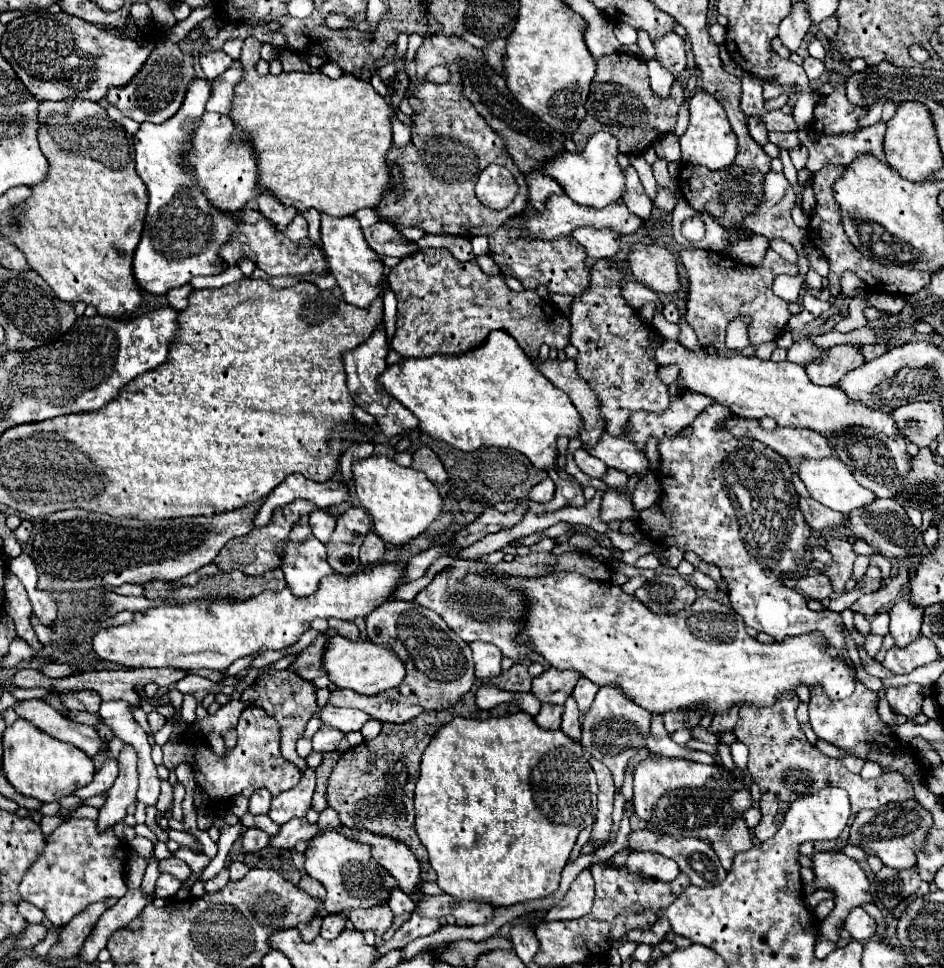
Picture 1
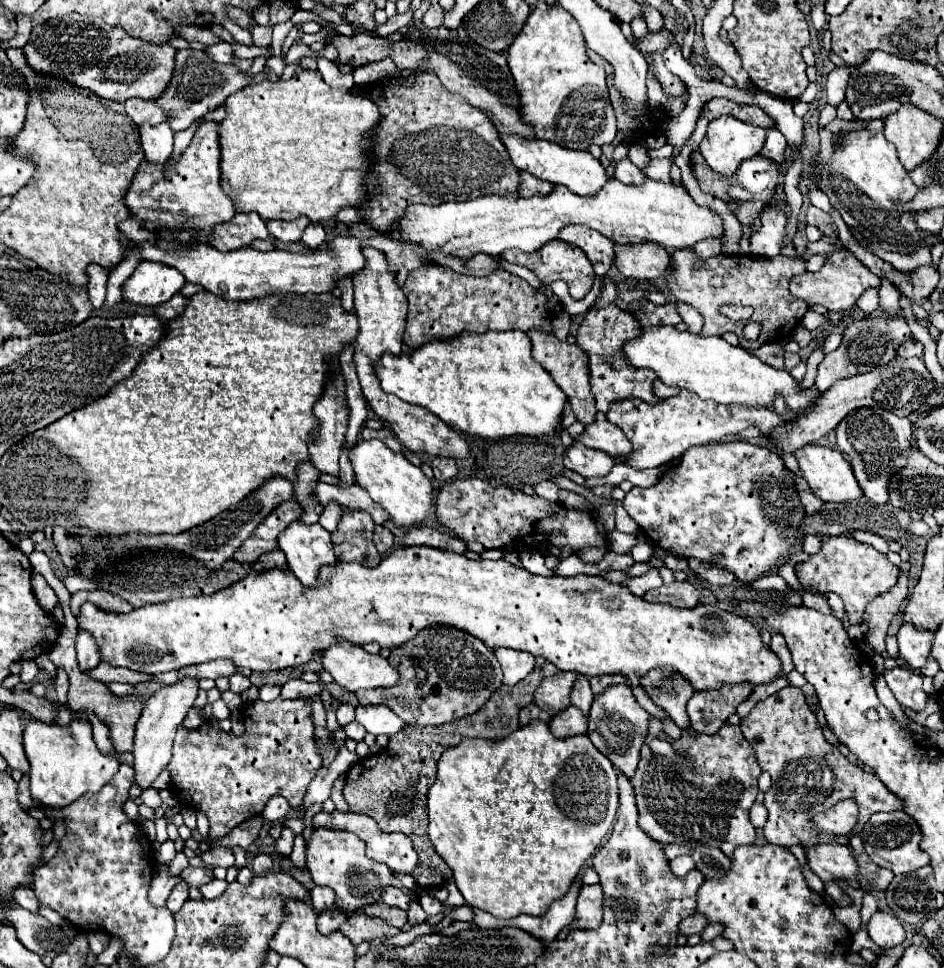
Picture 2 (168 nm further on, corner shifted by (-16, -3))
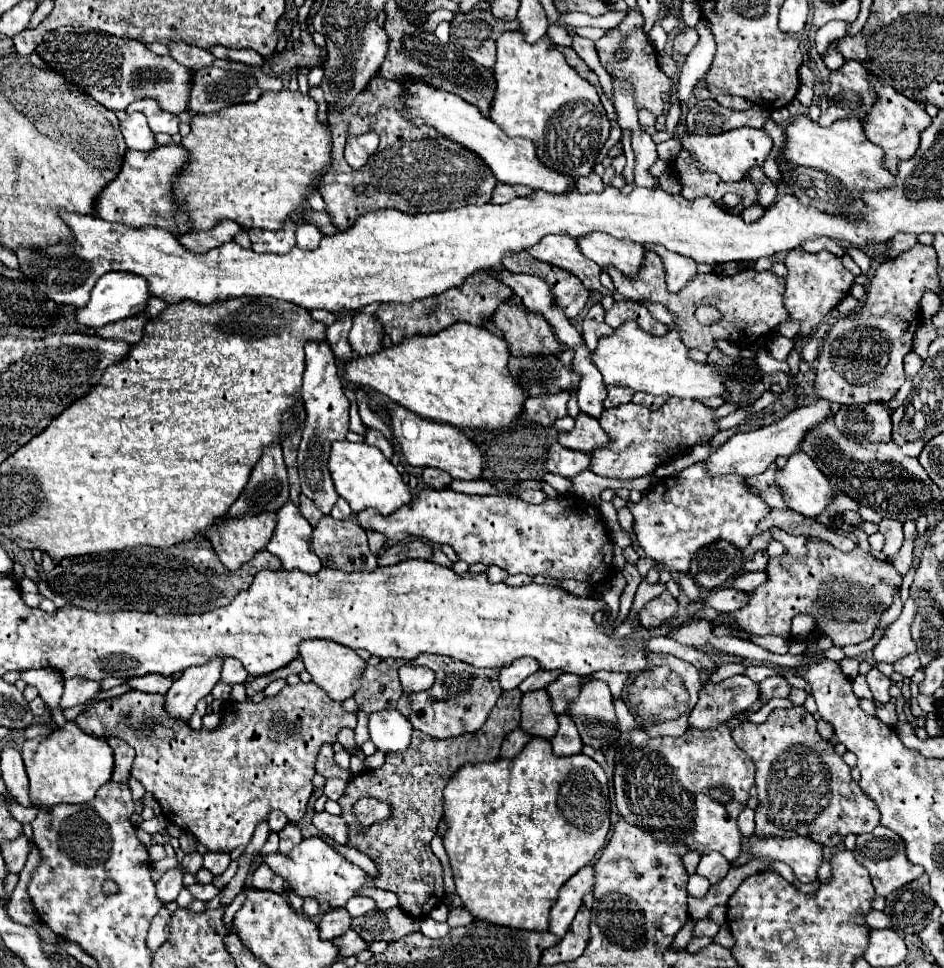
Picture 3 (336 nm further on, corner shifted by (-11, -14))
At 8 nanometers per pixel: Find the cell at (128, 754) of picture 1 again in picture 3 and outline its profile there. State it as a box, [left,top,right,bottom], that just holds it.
[165,658,223,722]

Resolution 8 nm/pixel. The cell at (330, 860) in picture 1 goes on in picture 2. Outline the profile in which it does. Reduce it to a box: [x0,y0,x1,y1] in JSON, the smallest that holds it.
[306,829,394,911]

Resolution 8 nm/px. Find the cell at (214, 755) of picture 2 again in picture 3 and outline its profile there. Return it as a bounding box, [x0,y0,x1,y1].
[75,682,357,852]

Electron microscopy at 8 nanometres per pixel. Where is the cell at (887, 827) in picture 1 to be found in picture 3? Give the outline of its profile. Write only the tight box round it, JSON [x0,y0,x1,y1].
[853,826,923,898]

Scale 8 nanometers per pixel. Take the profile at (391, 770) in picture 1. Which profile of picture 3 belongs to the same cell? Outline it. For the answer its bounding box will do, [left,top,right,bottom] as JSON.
[339,688,523,918]

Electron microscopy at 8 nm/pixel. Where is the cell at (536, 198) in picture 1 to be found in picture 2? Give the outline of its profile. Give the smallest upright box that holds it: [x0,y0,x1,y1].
[520,173,554,197]

